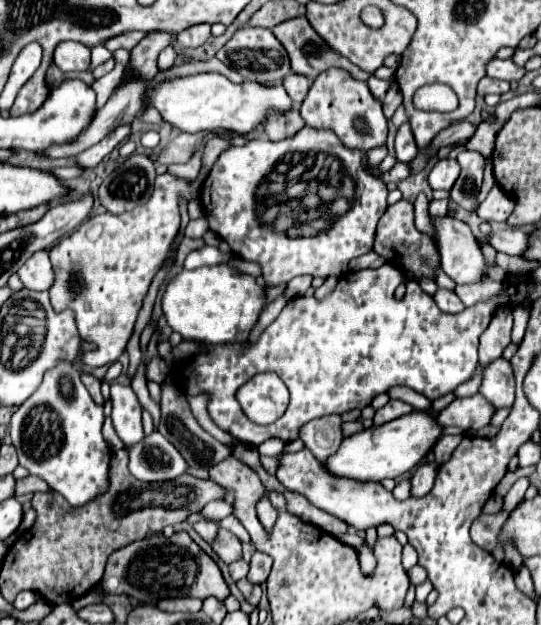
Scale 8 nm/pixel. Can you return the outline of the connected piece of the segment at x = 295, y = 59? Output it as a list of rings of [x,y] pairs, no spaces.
[[[304,16],[292,18],[292,20],[288,20],[288,22],[282,22],[282,24],[278,24],[272,32],[276,34],[276,38],[280,38],[282,46],[286,48],[286,52],[288,52],[288,56],[290,56],[290,62],[292,62],[292,72],[296,72],[296,74],[304,74],[306,78],[314,80],[320,72],[324,72],[324,70],[336,66],[336,68],[348,70],[356,80],[364,80],[364,82],[366,82],[366,80],[370,78],[368,72],[364,72],[364,70],[352,66],[352,62],[348,62],[348,58],[336,54],[336,52],[316,34],[316,30],[312,30],[310,22],[308,22]]]

